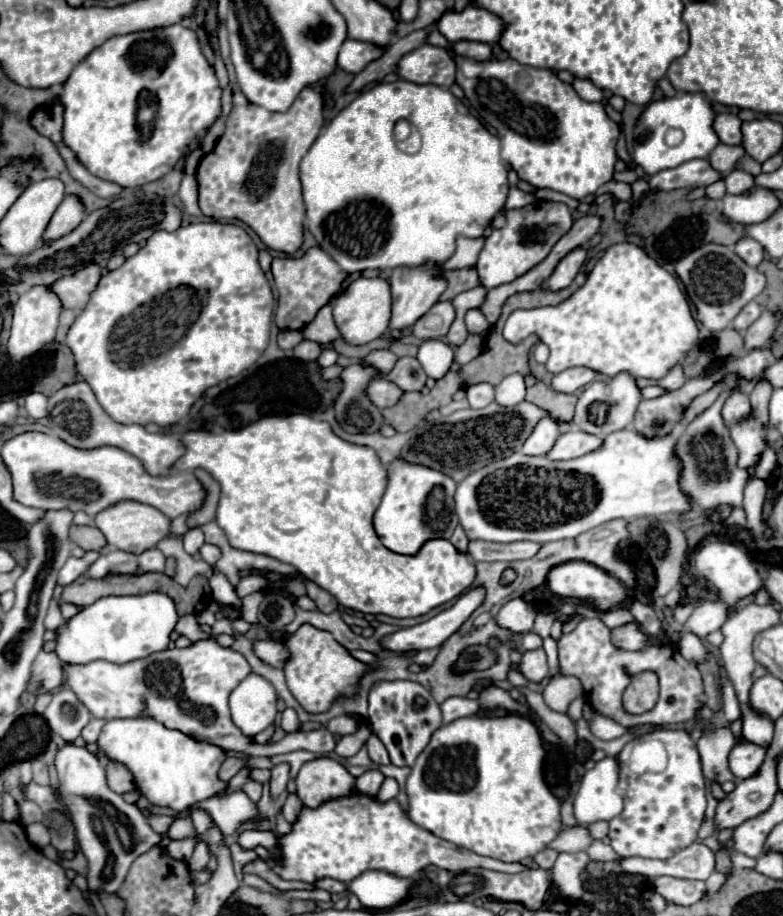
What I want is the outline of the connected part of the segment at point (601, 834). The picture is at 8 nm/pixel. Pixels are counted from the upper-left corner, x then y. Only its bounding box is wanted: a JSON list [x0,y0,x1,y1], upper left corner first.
[588,820,608,840]

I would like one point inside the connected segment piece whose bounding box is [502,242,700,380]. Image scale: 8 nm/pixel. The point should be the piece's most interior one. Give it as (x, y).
(631, 316)

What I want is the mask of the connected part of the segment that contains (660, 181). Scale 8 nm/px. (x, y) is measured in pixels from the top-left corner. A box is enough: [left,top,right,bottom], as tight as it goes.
[648,160,724,192]

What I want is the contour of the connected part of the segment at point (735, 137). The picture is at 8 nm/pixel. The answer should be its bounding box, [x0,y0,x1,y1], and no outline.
[712,114,742,144]

